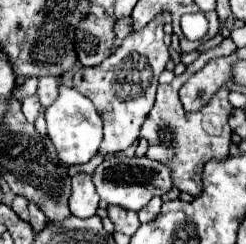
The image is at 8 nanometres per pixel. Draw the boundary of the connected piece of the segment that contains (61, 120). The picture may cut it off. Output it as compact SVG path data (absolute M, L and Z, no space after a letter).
M59 87L59 97L55 99L55 103L45 109L45 119L47 119L47 133L49 139L57 151L59 161L63 161L65 165L75 165L75 163L87 163L99 149L101 137L103 137L103 129L101 129L101 117L95 111L91 99L87 99L85 95L77 93L71 87Z

